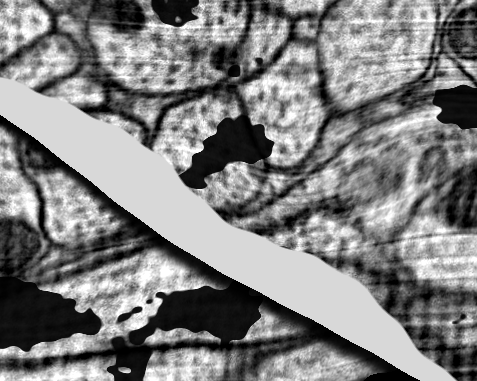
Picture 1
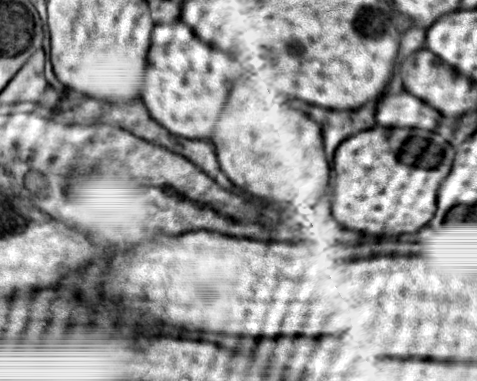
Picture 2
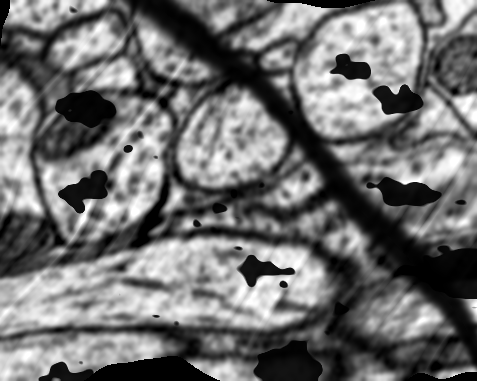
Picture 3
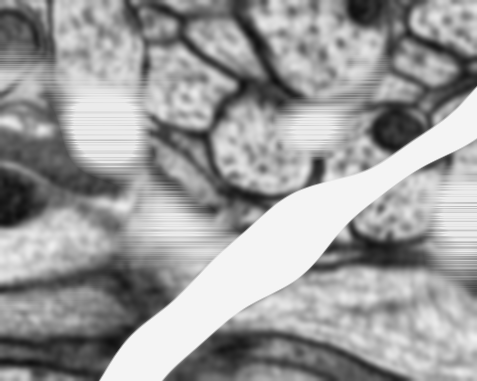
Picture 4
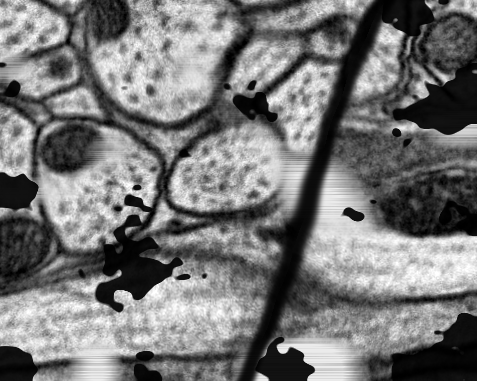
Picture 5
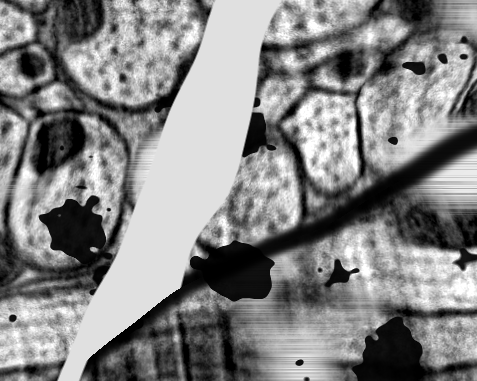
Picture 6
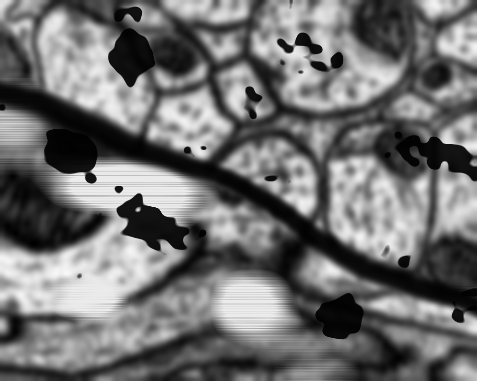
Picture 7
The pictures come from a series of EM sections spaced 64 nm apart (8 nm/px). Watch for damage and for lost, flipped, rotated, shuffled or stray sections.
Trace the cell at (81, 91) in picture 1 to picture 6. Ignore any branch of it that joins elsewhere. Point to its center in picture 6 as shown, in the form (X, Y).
(59, 96)

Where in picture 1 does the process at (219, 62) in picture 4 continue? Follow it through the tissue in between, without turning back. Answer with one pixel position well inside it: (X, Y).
(267, 33)

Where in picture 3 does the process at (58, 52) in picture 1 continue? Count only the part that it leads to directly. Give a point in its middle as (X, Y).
(97, 40)

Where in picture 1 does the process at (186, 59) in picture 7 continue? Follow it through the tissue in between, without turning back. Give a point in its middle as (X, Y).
(307, 27)

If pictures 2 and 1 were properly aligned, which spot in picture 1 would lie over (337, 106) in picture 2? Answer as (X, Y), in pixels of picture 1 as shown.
(150, 92)

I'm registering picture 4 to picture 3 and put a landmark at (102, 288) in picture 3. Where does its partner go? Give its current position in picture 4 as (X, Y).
(399, 324)

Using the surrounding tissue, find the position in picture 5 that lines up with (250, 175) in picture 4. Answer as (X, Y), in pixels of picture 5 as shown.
(234, 193)

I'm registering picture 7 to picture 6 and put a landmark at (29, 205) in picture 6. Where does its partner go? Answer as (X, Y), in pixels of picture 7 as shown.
(410, 211)

